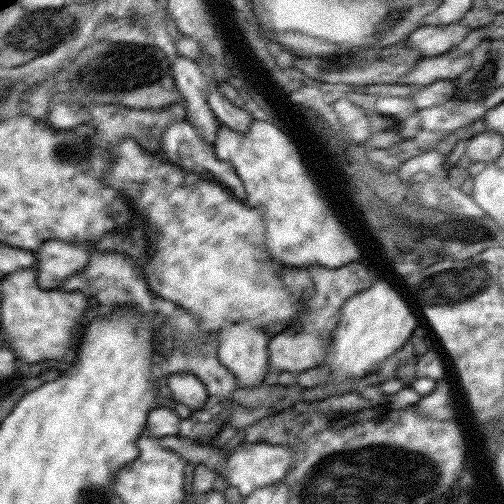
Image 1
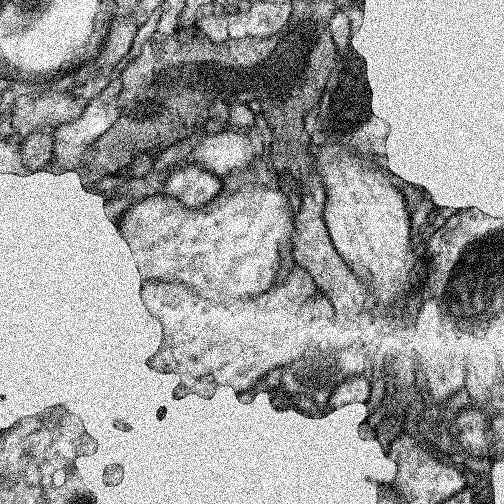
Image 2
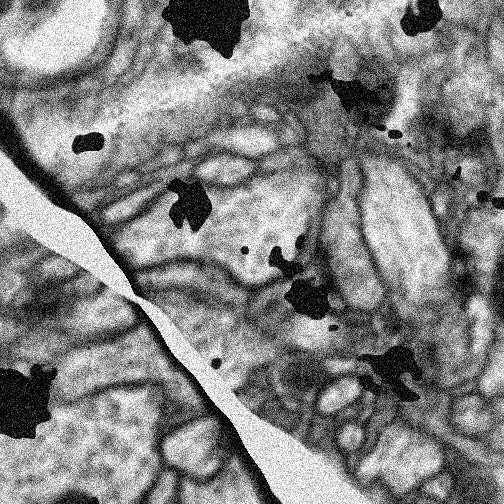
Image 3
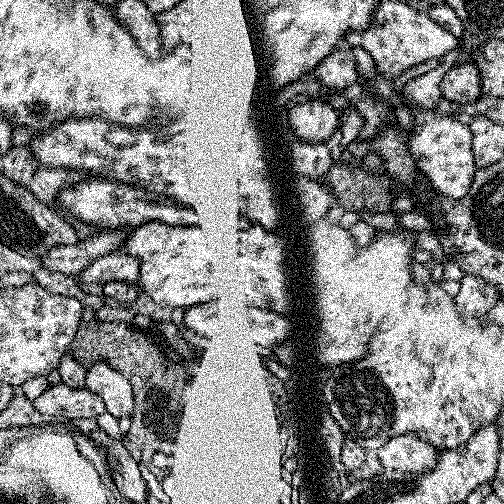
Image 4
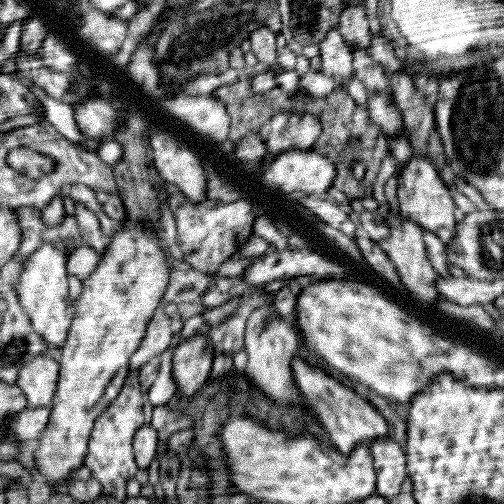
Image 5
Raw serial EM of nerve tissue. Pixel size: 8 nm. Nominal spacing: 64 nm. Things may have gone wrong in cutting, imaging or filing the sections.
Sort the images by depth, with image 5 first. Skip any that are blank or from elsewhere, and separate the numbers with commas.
5, 3, 2, 4, 1

